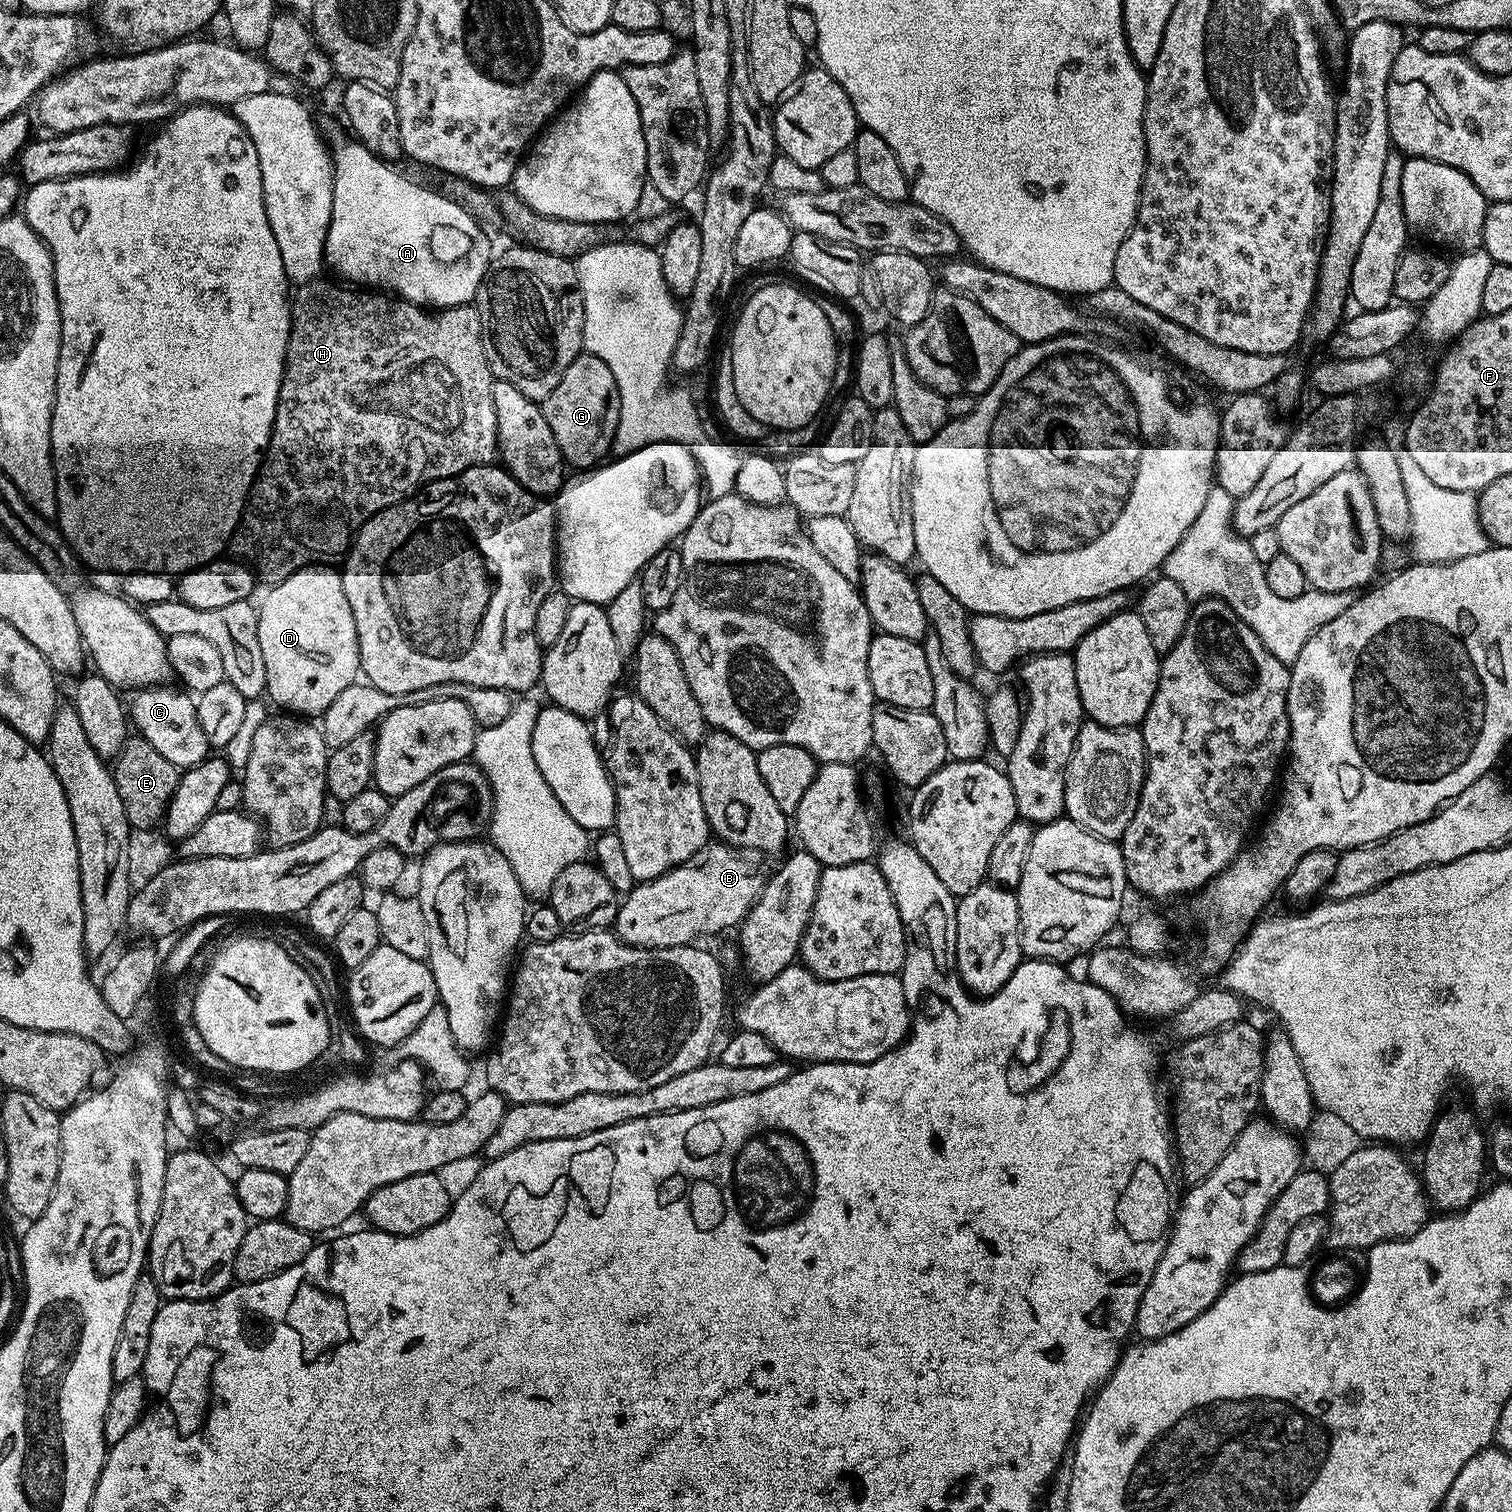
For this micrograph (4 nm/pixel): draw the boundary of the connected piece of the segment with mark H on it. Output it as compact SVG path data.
M317 278L308 284L299 285L291 297L292 329L284 355L284 377L280 383L276 421L268 439L268 450L264 454L259 472L256 473L256 483L252 485L244 513L240 515L240 522L230 541L231 555L249 565L261 581L269 580L267 583L272 586L304 568L324 566L332 562L335 556L343 557L351 549L354 534L359 532L365 520L378 515L383 508L393 508L401 500L408 499L425 482L457 476L478 464L491 464L498 456L492 393L494 377L486 362L486 350L482 342L482 318L476 307L472 304L459 304L453 308L429 310L419 304L412 304L409 300L377 294L372 290L339 288L324 279Z

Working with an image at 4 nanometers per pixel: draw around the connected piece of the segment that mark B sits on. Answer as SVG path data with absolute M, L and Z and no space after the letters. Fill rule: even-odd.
M709 842L696 855L678 868L671 868L653 880L637 883L632 891L619 901L614 931L620 940L635 948L683 948L691 945L695 936L712 936L715 932L735 929L744 921L745 914L756 905L766 883L760 864L747 851L733 848L723 842Z

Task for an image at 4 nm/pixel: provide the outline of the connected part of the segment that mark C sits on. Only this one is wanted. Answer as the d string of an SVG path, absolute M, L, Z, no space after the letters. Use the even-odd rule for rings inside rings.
M153 686L135 689L129 695L132 697L127 697L126 711L130 717L131 727L139 735L144 736L146 742L150 742L150 746L154 746L154 750L158 750L158 754L162 754L162 758L166 758L166 762L170 762L175 768L183 770L185 768L192 768L195 764L200 764L204 760L209 759L210 745L206 734L202 734L202 726L198 722L196 700L187 691L181 690L179 687L176 687L177 689L172 687Z

